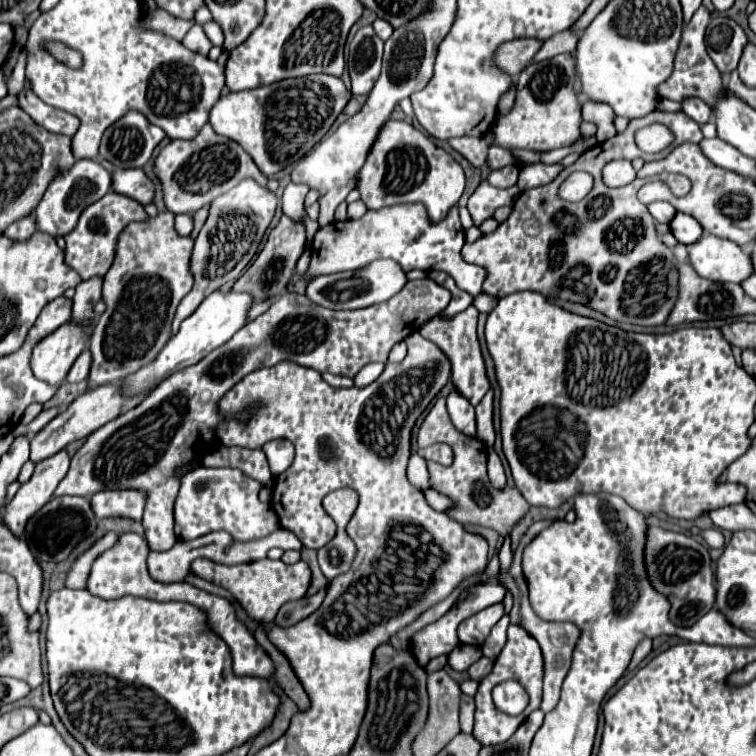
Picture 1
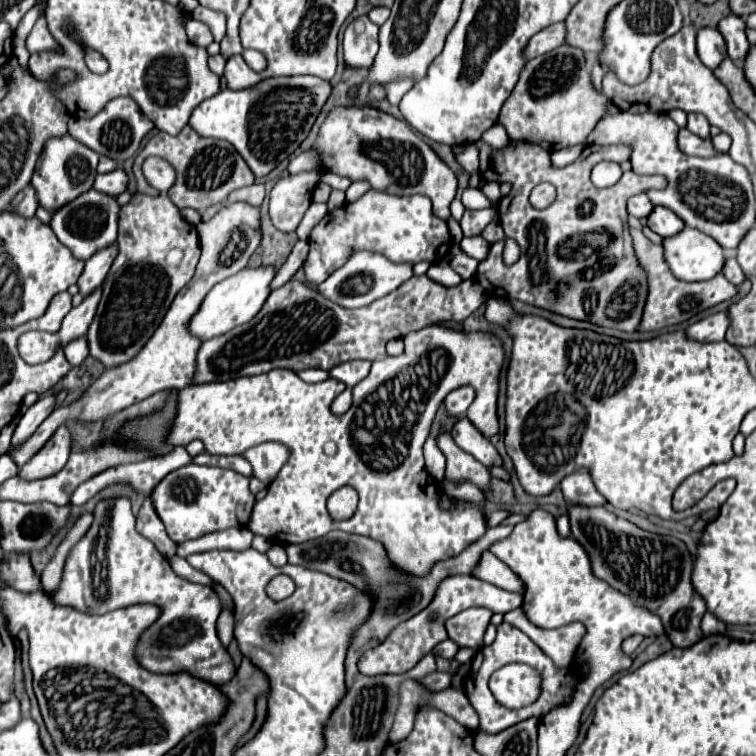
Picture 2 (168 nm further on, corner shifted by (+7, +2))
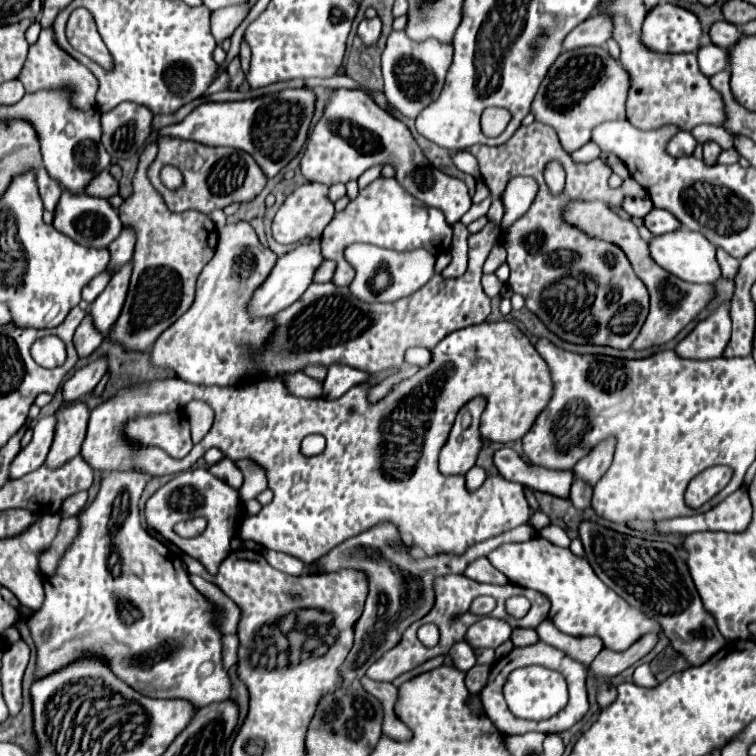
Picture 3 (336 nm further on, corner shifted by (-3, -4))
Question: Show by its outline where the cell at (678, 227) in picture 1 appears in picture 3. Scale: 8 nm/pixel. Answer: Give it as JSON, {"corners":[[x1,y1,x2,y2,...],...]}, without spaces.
{"corners":[[654,208,646,218,646,228,654,234,654,236,662,236,662,234,668,234,668,232,676,232,682,224,668,212,668,210,660,210,660,208]]}

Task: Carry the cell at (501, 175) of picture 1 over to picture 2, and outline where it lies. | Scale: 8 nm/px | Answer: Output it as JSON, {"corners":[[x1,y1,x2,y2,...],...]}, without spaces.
{"corners":[[486,182,486,184,482,186,482,192,484,192,484,196,486,196,492,204,498,204,498,200,502,198,502,194,500,194,500,184,498,184,498,182]]}

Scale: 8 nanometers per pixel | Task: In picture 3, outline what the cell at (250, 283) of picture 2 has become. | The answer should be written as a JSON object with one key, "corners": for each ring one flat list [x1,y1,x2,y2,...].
{"corners":[[312,240,310,244,298,246,292,252,284,254,282,258,276,260,272,272,268,274,268,278,254,290,246,310,252,318,264,318,264,316,274,316,278,312,282,312,284,308,288,308,298,296,304,294,304,290,308,288,308,284,312,282,314,270,320,266,322,256,320,256,320,240]]}

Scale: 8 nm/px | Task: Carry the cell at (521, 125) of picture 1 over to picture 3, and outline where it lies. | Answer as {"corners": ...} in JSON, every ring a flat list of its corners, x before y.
{"corners":[[576,48,572,52,562,52,550,66,546,78,542,80,538,94,532,102,530,112,542,124,556,130,562,148,572,154,590,142,592,130,608,120,626,118,626,96,628,96,628,74,616,60,608,56,604,48]]}

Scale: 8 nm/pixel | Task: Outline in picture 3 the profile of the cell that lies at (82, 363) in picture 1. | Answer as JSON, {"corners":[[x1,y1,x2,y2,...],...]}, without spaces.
{"corners":[[86,316,86,320,78,326,78,330,74,334,74,346,76,346,78,358,88,358,100,346,102,340,104,340,104,336,100,332,96,332,96,328,92,326,92,322]]}

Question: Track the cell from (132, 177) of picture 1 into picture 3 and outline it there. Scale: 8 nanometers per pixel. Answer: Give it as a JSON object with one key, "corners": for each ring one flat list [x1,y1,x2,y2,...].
{"corners":[[106,170,102,176,96,176,96,180,92,180,92,184,86,188,86,192,90,196,100,196,100,198,112,198,118,194,118,182,110,176,110,172]]}

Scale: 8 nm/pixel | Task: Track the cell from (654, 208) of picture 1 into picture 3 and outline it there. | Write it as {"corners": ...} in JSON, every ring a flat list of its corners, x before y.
{"corners":[[628,198,628,200,624,200,622,208,624,208,624,212,628,212,630,216,644,218,644,216,654,208,654,204,652,204,650,198,644,198,644,200,632,200,632,198]]}

